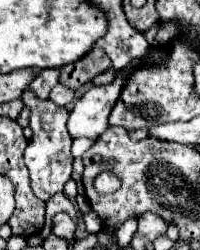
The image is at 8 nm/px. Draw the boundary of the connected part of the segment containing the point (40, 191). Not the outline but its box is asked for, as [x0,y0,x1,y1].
[23,89,73,201]

